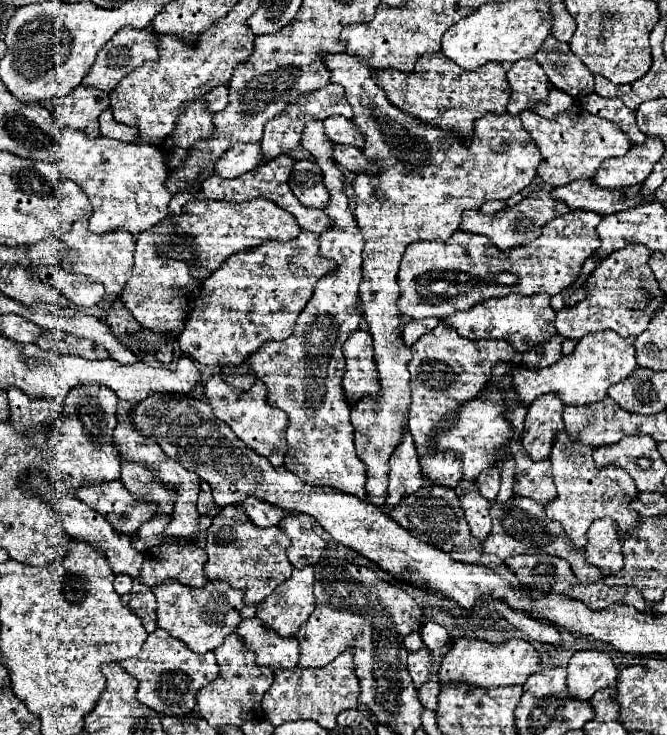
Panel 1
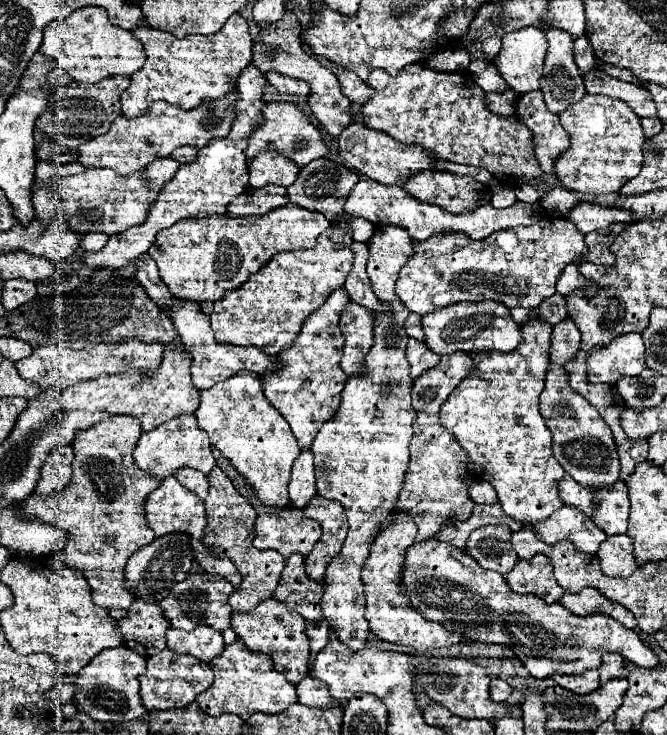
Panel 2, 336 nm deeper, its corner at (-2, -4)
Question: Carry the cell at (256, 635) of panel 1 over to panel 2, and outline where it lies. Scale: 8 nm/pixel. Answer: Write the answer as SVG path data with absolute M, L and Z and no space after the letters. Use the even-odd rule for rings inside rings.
M309 675L297 685L297 695L299 695L299 703L307 707L339 705L337 699L331 699L331 695L327 695L327 687L323 687L323 683L319 683L317 679L311 679Z

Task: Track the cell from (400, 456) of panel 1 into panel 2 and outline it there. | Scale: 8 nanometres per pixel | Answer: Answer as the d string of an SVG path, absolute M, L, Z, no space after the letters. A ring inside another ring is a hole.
M395 511L393 523L389 523L385 529L381 529L379 537L371 545L371 553L369 553L363 573L361 573L361 579L365 583L365 597L367 597L365 619L369 621L371 631L375 635L379 635L381 639L413 647L413 651L417 651L417 653L427 653L429 649L441 649L441 647L459 643L459 641L463 641L463 635L455 635L455 633L443 629L441 623L421 617L411 607L409 599L399 591L405 549L415 543L415 535L417 535L417 527L415 527L413 517L407 511Z

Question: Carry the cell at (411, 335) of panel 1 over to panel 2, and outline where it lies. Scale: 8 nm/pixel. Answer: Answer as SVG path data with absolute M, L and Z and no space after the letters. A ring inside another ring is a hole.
M409 339L407 343L407 361L411 365L411 377L419 377L423 371L435 367L439 363L439 355L433 353L425 341L419 339Z

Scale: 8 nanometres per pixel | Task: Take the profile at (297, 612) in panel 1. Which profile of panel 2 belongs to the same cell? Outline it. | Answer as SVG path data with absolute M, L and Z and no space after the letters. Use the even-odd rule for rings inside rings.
M275 597L263 599L263 603L259 603L253 611L235 613L231 619L231 627L235 629L237 637L247 645L247 649L271 655L275 669L283 673L293 685L297 685L303 677L309 675L311 649L309 649L309 637L305 633L307 621L299 613L291 611L285 603L277 601Z

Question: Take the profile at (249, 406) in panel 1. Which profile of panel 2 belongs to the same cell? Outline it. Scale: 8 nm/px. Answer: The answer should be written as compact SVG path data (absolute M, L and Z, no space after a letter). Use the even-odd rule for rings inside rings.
M239 371L235 377L201 391L201 405L195 411L197 425L207 431L211 445L215 445L231 465L251 483L259 501L271 507L289 505L287 485L291 479L293 461L299 457L299 447L287 421L277 409L267 403L261 383L251 371Z

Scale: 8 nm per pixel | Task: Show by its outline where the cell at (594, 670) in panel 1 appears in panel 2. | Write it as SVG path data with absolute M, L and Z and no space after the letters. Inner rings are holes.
M605 653L603 655L603 663L599 665L599 681L601 685L605 685L609 679L615 679L615 677L621 677L623 673L623 657L621 655L615 655L615 653Z

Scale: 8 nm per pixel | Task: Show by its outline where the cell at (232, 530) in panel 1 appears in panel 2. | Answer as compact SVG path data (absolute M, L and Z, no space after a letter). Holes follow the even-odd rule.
M215 467L211 471L209 483L211 483L211 487L209 487L209 495L205 499L207 525L205 525L205 535L201 541L207 545L207 551L211 551L213 555L229 557L241 575L239 589L235 593L231 593L227 599L227 605L231 607L231 611L251 611L259 605L259 601L273 595L273 591L279 583L281 571L285 567L285 559L273 549L255 549L251 545L251 535L255 535L253 525L255 525L257 513L251 507L251 503L247 501L247 497L237 493L231 479L219 467Z

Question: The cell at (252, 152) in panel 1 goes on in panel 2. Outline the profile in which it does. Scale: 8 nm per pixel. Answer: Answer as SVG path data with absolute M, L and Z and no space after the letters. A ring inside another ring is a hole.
M261 151L251 159L247 167L249 167L249 187L253 189L265 187L269 183L289 187L291 183L295 183L299 173L299 167L279 151Z

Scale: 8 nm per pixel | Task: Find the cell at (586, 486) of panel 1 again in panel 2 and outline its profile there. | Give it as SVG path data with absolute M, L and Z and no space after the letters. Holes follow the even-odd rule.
M549 365L545 377L545 389L539 399L541 399L539 411L553 433L553 451L561 467L583 487L605 489L615 485L615 481L619 479L621 465L611 429L589 401L571 391L567 383L567 371L563 371L563 367Z

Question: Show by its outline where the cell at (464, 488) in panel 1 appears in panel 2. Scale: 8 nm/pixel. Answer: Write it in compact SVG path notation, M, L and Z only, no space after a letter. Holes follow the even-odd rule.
M485 525L485 527L477 527L469 535L465 549L483 569L493 569L501 575L507 575L519 559L513 551L509 539L511 537L507 533L507 527ZM487 539L491 539L491 541L487 541Z

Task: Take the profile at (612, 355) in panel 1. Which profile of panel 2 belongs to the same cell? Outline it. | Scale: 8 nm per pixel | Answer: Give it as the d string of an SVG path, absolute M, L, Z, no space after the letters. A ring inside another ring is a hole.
M627 333L615 337L609 345L595 347L587 363L587 381L589 383L617 383L621 377L639 375L645 365L645 345L639 333Z

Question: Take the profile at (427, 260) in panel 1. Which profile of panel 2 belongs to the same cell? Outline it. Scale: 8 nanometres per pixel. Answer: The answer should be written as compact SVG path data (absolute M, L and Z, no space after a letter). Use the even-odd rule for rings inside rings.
M563 217L551 225L499 230L484 240L473 241L459 233L439 233L431 235L427 241L415 241L415 255L401 269L395 283L397 297L417 315L427 315L459 301L473 303L487 299L499 301L509 309L537 309L555 293L555 283L561 271L573 259L587 253L583 233ZM512 247L515 248L513 253Z

